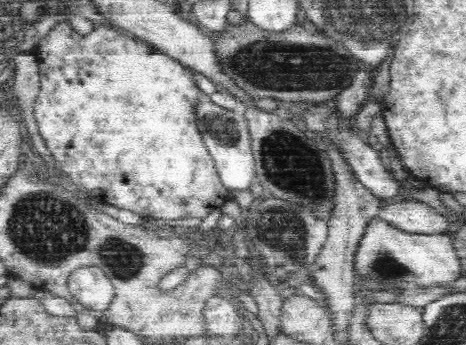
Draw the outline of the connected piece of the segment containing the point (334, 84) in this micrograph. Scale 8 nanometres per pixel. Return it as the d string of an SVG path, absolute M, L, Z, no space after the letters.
M248 19L240 22L239 24L229 23L223 30L208 33L210 38L214 41L214 53L216 54L216 57L219 57L219 64L223 66L223 72L226 73L232 81L235 81L235 84L238 85L240 89L243 89L246 93L252 94L252 97L271 97L272 99L280 101L297 102L300 103L300 106L305 104L313 105L320 101L331 104L334 97L350 85L351 78L355 75L355 73L358 73L364 68L360 62L356 61L354 56L350 55L350 52L346 50L346 47L344 47L340 41L334 41L331 37L326 36L324 32L318 30L318 28L316 28L316 26L314 26L314 24L312 24L312 22L308 19L303 21L296 20L296 23L284 32L273 32L262 29L254 25L250 19Z

